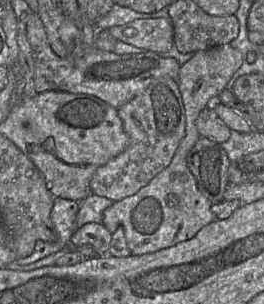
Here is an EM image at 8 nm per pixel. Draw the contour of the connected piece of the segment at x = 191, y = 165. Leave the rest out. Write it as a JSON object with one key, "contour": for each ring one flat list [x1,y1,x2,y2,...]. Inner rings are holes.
{"contour":[[202,136,187,155,187,166,199,190,212,204,224,200,230,163,221,144]]}

